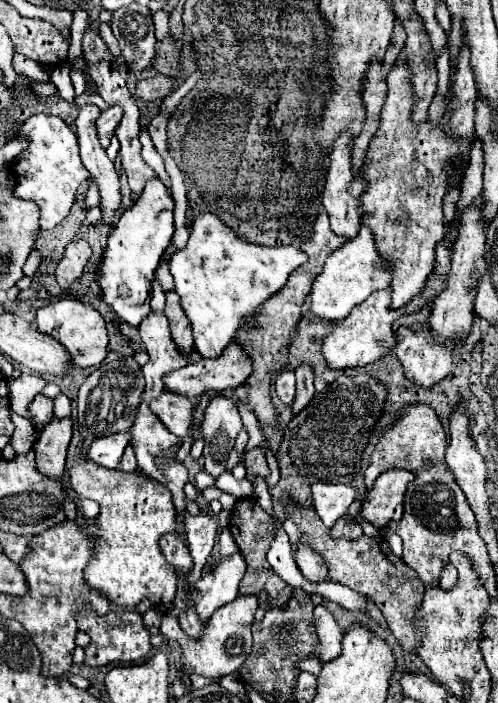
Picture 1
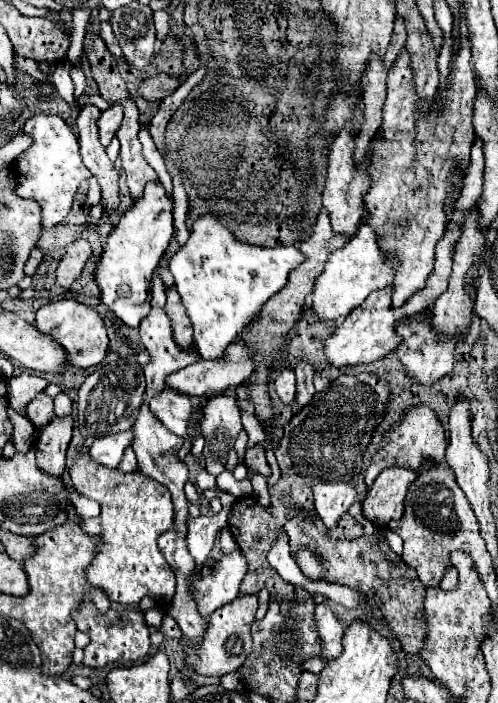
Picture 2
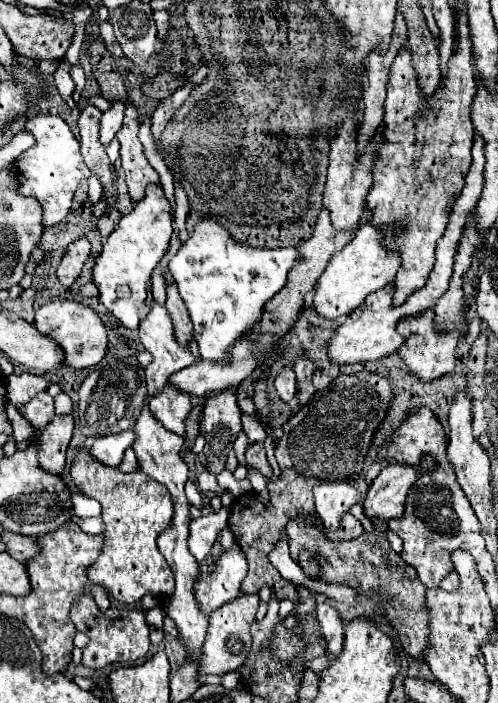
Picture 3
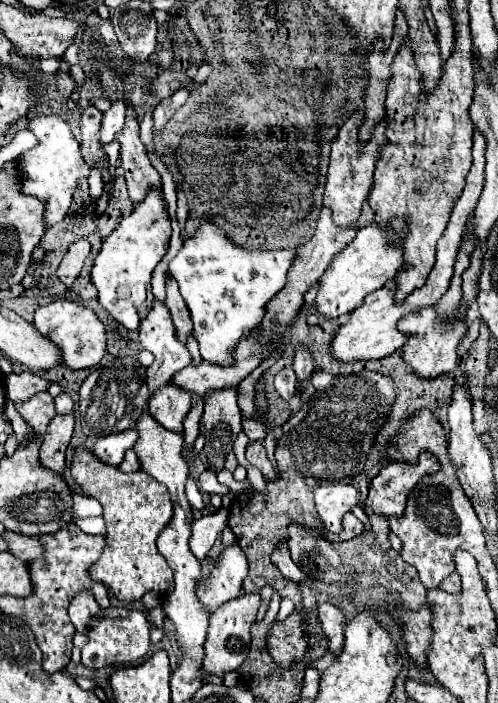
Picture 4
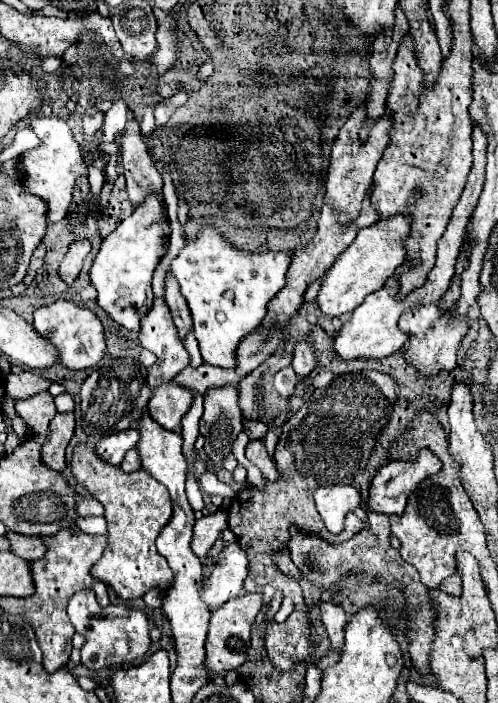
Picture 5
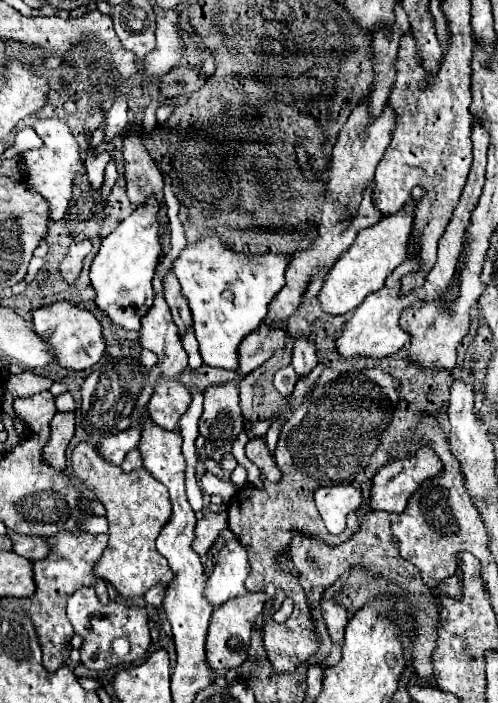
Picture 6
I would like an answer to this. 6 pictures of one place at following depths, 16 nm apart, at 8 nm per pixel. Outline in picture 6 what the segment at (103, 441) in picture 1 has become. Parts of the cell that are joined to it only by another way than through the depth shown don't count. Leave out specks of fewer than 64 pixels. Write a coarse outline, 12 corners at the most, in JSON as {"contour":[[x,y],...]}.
{"contour":[[140,428],[102,438],[96,450],[104,460],[122,464],[138,446]]}

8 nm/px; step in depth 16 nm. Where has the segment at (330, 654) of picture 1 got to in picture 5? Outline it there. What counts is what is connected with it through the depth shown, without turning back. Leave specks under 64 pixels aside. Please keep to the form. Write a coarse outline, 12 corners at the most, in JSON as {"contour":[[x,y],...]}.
{"contour":[[332,602],[320,604],[320,618],[332,650],[344,644],[346,614]]}

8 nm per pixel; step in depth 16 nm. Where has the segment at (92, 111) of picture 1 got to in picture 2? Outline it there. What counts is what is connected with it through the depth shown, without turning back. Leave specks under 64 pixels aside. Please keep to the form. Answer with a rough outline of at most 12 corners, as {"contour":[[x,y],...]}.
{"contour":[[92,104],[76,118],[80,156],[102,190],[104,218],[120,204],[118,172],[96,132]]}

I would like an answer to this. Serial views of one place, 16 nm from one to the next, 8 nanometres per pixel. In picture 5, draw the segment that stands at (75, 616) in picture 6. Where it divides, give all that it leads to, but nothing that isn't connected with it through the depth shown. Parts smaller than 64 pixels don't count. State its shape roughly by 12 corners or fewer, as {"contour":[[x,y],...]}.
{"contour":[[92,590],[68,604],[86,636],[82,664],[130,664],[150,648],[146,610],[110,604]]}

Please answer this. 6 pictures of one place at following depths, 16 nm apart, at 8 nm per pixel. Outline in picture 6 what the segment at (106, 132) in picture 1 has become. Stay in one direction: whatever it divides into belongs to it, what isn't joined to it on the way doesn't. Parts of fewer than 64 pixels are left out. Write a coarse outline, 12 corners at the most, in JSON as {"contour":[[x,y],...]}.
{"contour":[[118,96],[104,118],[104,142],[128,122],[128,98]]}

